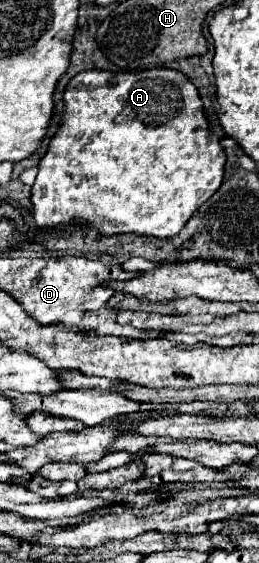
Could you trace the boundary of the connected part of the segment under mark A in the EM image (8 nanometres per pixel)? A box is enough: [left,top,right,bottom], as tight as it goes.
[31,67,225,239]

